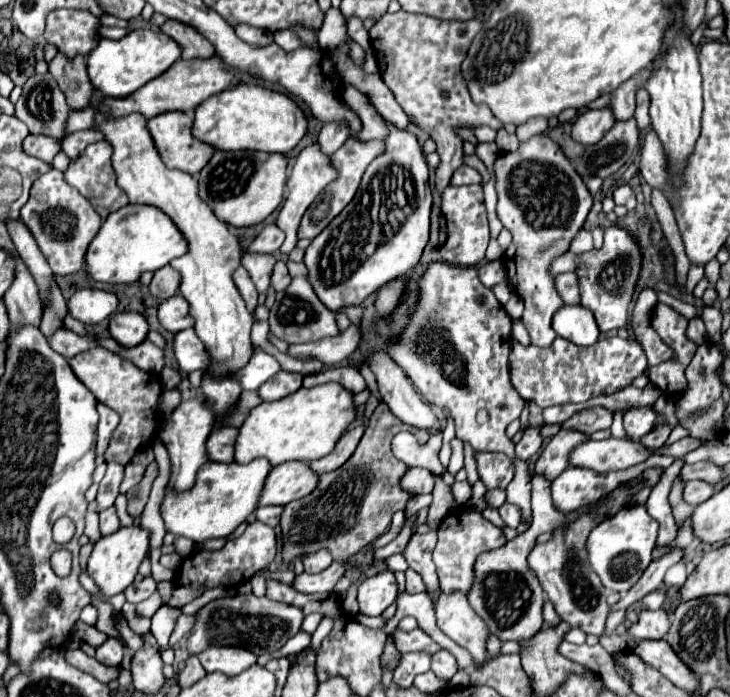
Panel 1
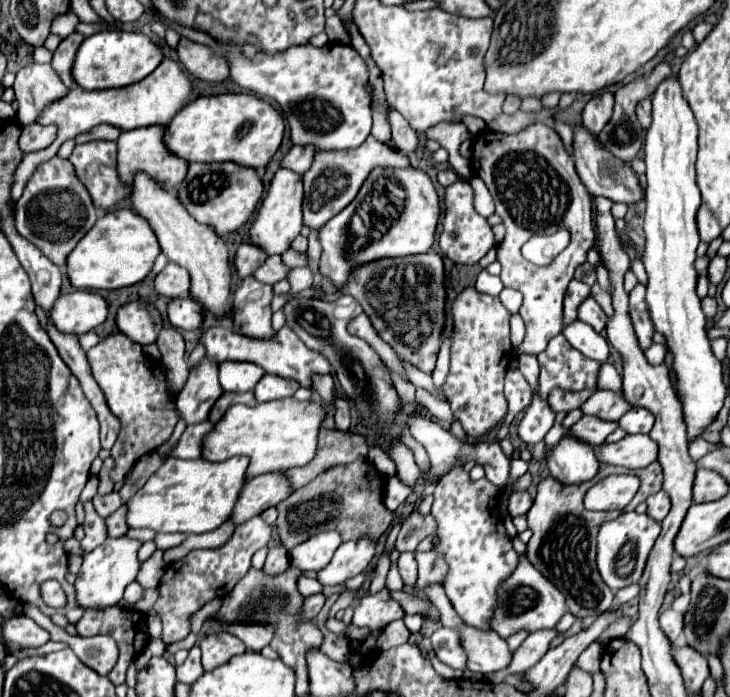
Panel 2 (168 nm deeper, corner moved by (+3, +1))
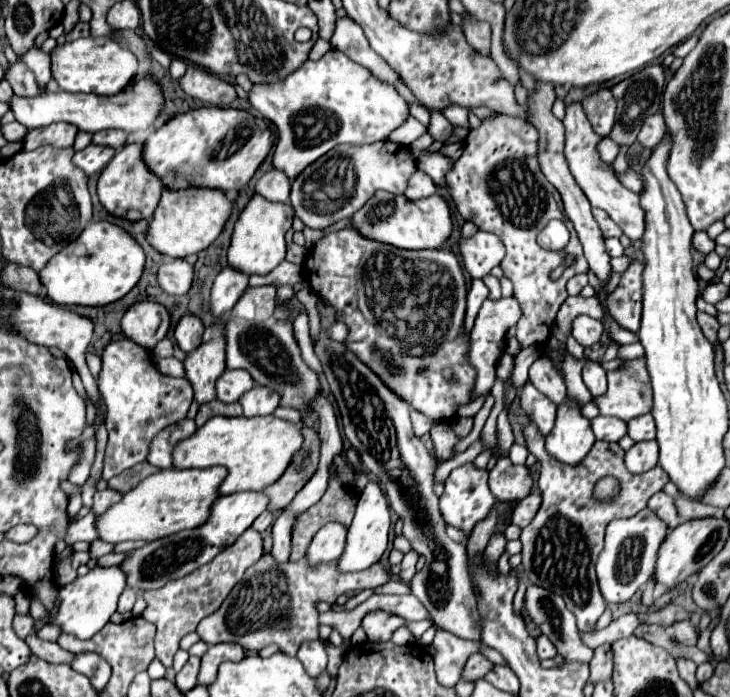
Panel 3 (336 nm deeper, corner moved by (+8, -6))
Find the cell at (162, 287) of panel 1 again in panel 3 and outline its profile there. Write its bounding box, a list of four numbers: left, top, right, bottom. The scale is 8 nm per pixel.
[158,259,192,295]

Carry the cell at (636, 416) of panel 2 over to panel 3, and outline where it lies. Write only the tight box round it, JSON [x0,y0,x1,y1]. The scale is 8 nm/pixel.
[628,413,656,441]

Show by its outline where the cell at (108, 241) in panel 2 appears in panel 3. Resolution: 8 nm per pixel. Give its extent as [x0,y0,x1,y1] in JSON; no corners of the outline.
[40,221,146,307]

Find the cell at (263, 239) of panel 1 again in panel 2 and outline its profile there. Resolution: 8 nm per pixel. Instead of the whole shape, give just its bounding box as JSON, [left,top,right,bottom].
[233,242,267,280]

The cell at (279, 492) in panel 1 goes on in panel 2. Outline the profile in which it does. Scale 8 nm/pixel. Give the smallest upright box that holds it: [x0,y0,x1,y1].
[229,474,291,526]

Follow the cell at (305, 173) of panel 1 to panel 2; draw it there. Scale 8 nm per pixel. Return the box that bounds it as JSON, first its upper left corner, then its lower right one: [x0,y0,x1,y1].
[249,170,303,256]

